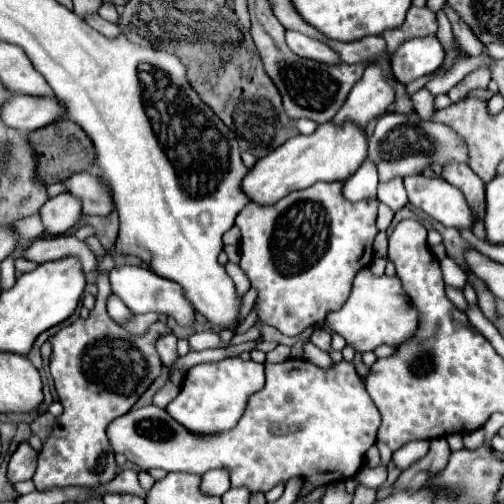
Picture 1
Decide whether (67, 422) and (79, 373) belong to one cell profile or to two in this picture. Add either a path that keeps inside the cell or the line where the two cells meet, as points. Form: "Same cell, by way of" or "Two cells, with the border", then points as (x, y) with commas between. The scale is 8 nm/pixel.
Same cell, by way of (77, 398)

